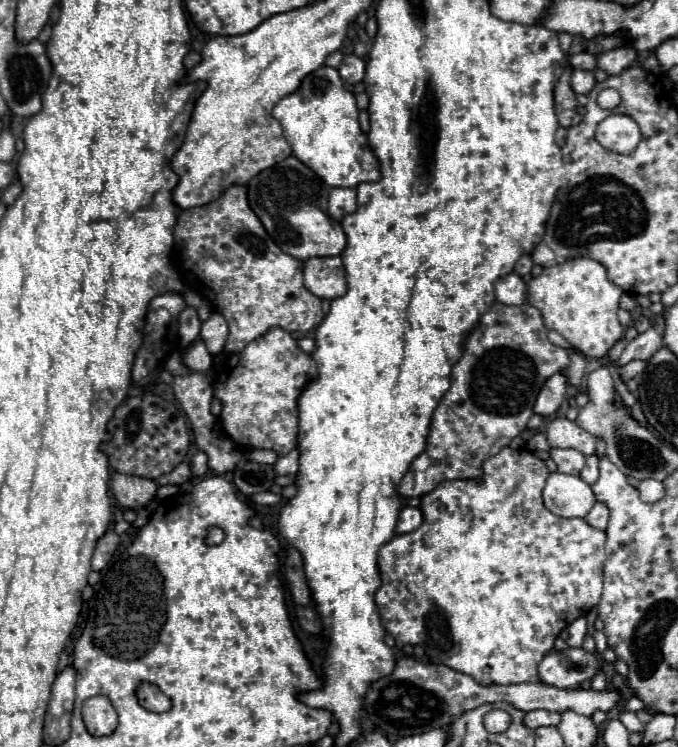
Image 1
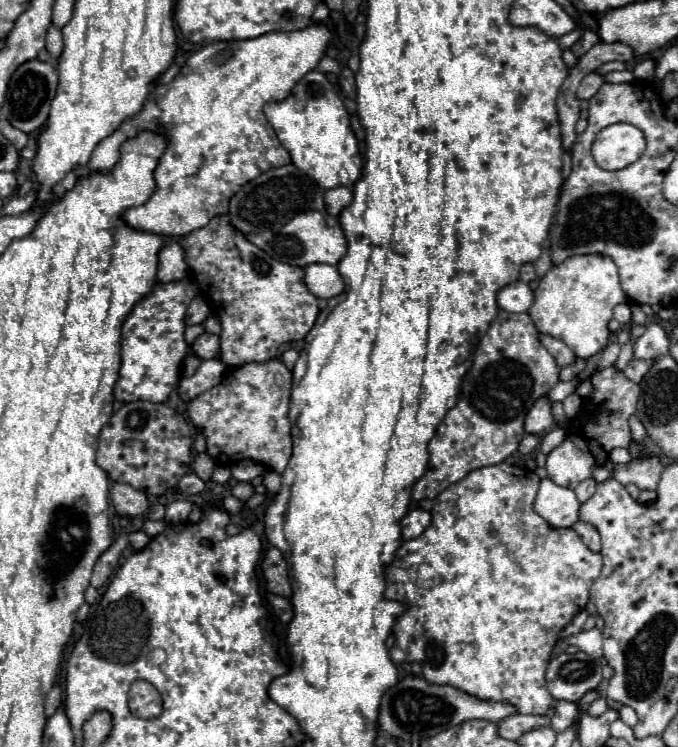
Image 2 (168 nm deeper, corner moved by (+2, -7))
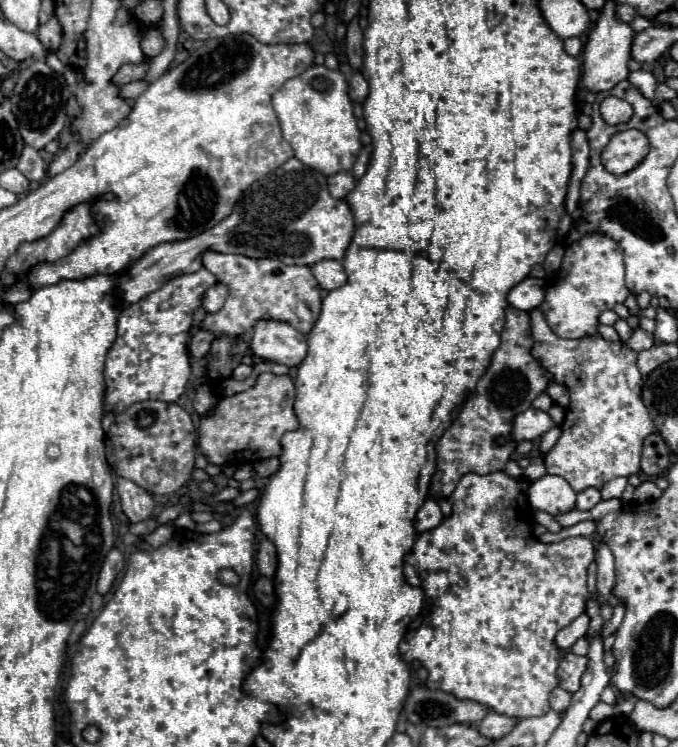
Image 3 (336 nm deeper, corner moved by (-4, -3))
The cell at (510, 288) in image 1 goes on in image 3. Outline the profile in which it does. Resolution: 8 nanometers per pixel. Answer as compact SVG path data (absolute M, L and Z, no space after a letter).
M526 277L508 293L508 303L520 311L536 309L542 303L542 299L544 299L542 281L534 279L534 277Z

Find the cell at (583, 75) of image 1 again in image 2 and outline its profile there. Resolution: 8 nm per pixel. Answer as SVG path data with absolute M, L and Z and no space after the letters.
M588 73L582 79L580 87L578 87L578 99L590 99L602 85L604 85L604 75L600 75L600 73Z

